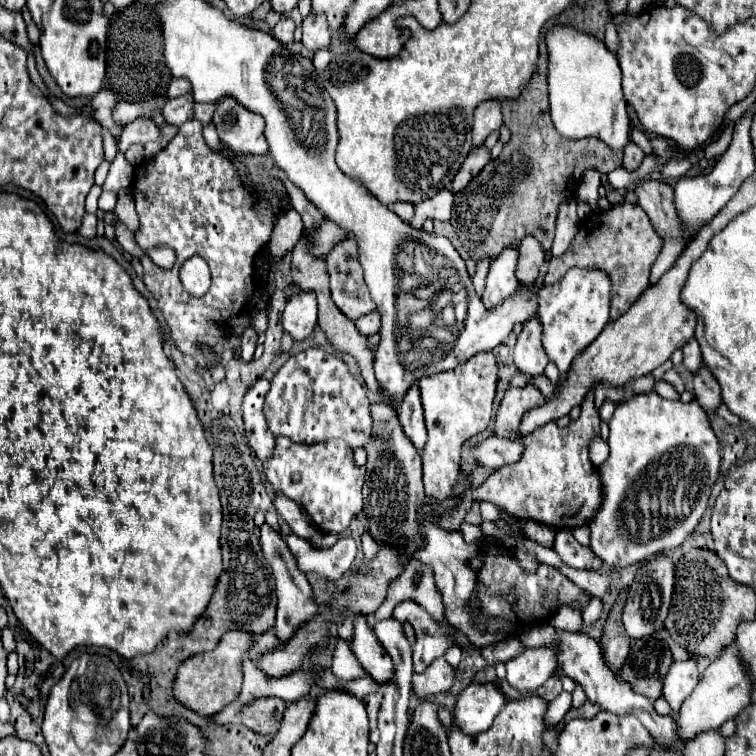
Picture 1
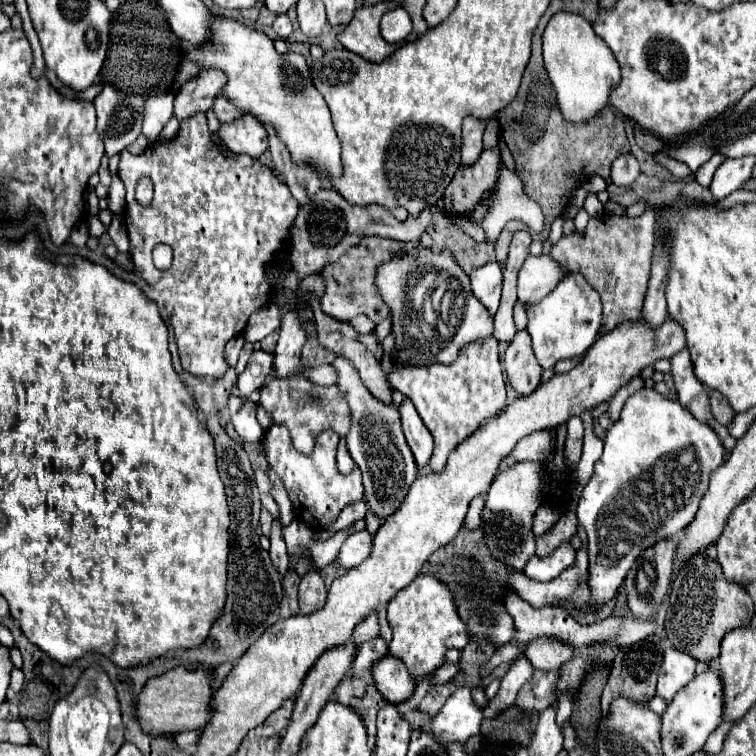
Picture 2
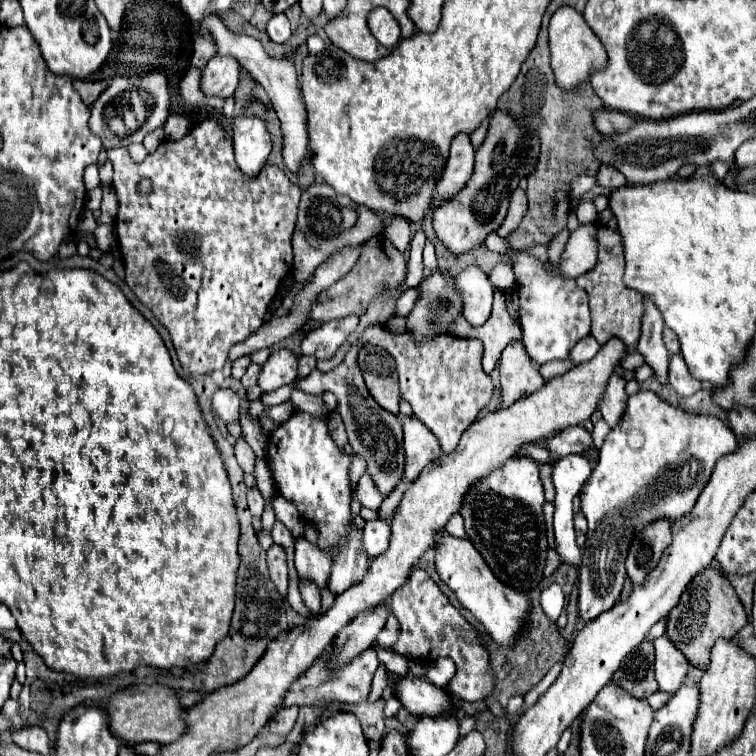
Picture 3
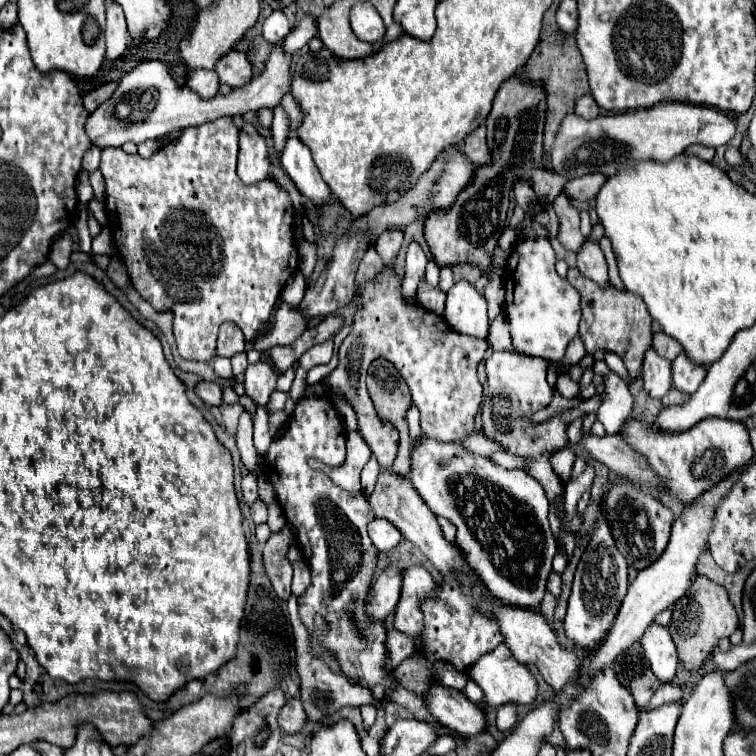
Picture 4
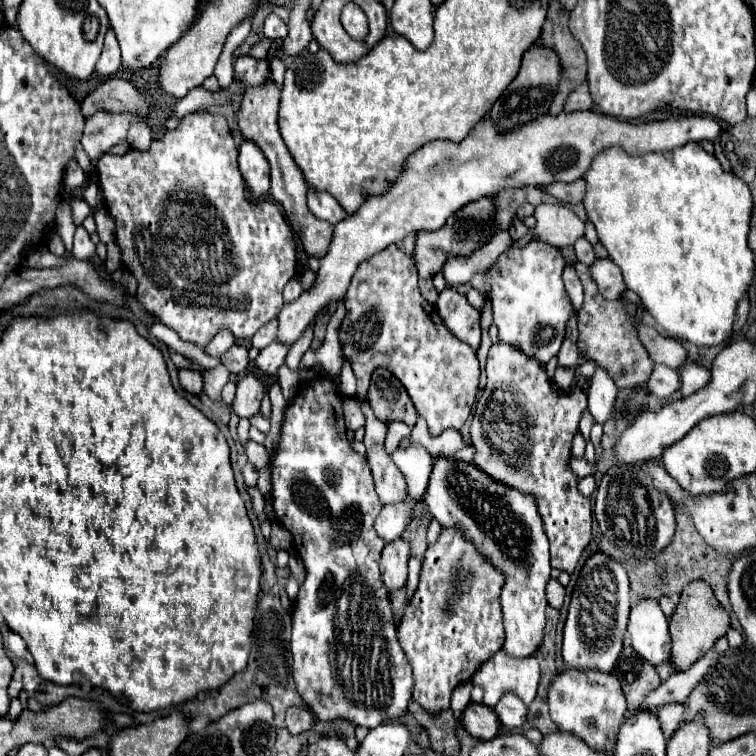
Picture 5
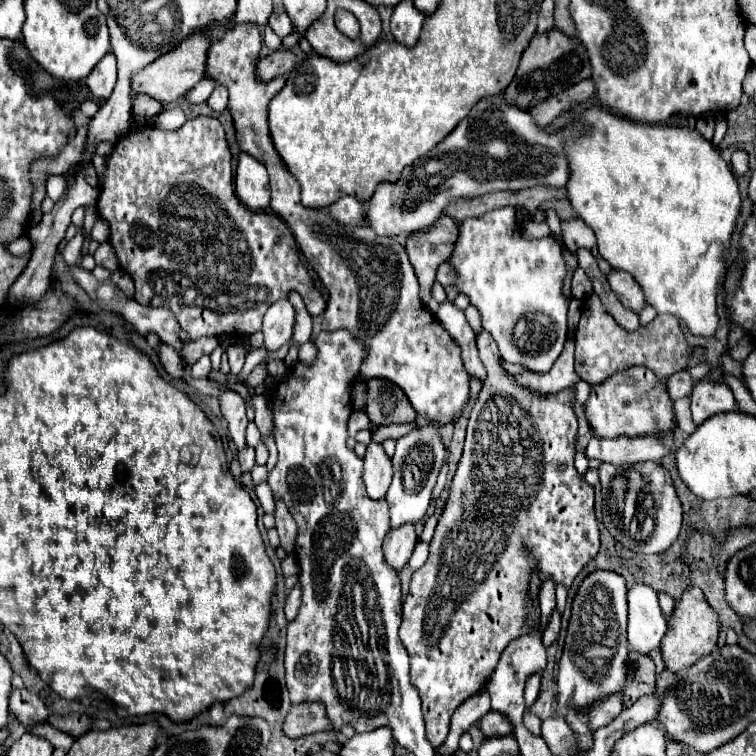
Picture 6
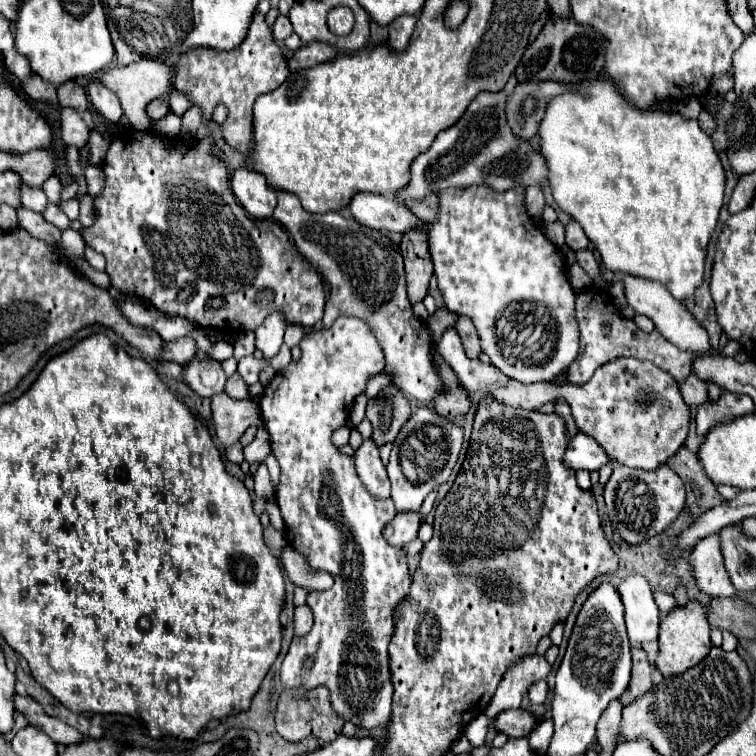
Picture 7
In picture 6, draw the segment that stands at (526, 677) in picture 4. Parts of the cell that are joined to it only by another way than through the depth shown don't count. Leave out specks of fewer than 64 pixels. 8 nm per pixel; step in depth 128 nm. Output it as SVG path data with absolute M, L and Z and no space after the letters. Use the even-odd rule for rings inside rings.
M540 674L528 676L528 680L526 680L526 692L524 692L526 706L532 706L532 702L534 702L536 696L538 696L538 690L540 690ZM480 692L472 698L468 698L452 716L452 726L448 738L460 738L462 732L466 732L474 722L478 722L486 712L491 710L490 696L486 692Z

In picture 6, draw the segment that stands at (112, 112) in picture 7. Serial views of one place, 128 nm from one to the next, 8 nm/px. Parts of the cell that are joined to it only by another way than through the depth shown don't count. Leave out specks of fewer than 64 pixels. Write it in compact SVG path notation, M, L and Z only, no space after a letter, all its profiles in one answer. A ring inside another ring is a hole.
M108 52L96 64L96 68L88 74L86 84L98 102L104 102L112 94L112 88L116 84L116 56L112 52Z

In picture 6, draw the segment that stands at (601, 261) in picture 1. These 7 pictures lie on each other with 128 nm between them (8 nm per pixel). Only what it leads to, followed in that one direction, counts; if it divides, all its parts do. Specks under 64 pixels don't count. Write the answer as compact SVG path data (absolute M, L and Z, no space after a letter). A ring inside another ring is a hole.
M590 294L582 306L582 318L574 333L576 342L576 374L590 384L602 384L608 376L624 372L634 366L644 366L652 370L660 380L666 376L684 370L688 366L688 346L682 334L679 320L670 315L658 315L646 327L636 332L628 332L616 324L616 320L604 310L600 298Z

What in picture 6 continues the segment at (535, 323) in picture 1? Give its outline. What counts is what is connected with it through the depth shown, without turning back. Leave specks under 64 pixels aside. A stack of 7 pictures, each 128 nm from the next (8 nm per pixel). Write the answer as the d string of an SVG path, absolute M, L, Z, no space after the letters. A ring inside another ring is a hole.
M482 332L482 334L476 336L476 340L478 340L480 360L486 368L486 380L484 380L482 392L478 394L478 400L476 400L476 404L470 412L464 454L462 454L462 460L458 462L458 470L454 474L448 504L444 508L442 518L438 520L436 534L430 542L430 556L428 556L426 564L412 576L410 596L406 596L406 600L404 600L404 612L402 612L402 624L400 624L400 640L410 654L410 680L420 692L422 712L424 712L424 722L426 722L426 734L428 734L428 740L434 746L440 746L446 740L446 736L450 732L450 718L452 718L454 710L464 700L468 700L470 696L484 690L484 682L488 682L488 678L494 672L498 658L504 652L504 648L508 646L508 642L518 638L526 630L528 608L526 608L526 602L524 602L524 592L528 590L528 580L530 580L530 572L532 572L534 562L540 566L540 578L542 580L552 576L558 584L564 584L564 586L570 588L576 574L582 570L584 564L588 564L590 558L596 556L596 552L600 548L600 534L598 534L598 524L596 524L596 516L594 516L594 488L574 468L574 446L576 446L578 420L576 420L576 414L574 414L572 400L574 400L576 390L566 388L558 394L548 394L548 396L524 390L520 384L516 384L516 378L512 378L510 372L502 366L502 356L500 356L492 336L488 336L488 332ZM522 544L526 544L532 550L530 558L524 554Z

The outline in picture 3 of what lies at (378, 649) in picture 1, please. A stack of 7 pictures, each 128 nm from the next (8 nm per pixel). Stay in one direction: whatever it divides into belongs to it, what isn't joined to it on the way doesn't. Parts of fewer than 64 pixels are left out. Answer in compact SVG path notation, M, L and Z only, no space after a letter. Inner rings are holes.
M394 676L392 688L394 688L394 696L400 700L400 704L410 714L436 716L436 714L454 712L450 694L446 690L434 686L426 678L414 678L414 676L398 678L398 676Z

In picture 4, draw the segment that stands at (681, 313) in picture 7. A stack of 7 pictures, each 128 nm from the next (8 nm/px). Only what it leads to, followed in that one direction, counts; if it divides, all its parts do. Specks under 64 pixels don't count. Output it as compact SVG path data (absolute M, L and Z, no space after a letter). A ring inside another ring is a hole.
M586 238L584 244L580 246L580 250L576 252L576 256L578 256L576 258L578 270L586 278L590 278L596 284L604 286L606 280L608 280L608 264L606 264L606 258L604 258L604 254L600 250L600 244L596 240Z

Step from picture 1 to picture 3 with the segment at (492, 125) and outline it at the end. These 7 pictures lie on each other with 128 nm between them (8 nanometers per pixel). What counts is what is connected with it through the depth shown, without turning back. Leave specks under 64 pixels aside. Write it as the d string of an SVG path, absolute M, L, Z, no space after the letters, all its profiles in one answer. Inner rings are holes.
M466 132L456 134L456 138L452 140L450 158L446 162L446 172L442 174L434 194L436 202L440 202L442 198L450 198L464 188L464 184L470 180L474 170L474 154L476 150L470 142L470 134Z

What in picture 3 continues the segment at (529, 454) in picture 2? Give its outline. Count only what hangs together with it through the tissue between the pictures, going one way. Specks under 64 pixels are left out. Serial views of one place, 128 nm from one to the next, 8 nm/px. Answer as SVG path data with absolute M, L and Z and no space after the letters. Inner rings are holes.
M572 426L572 428L566 428L564 432L556 432L556 436L548 436L548 440L544 440L544 442L546 442L546 450L556 460L560 460L568 454L584 452L592 446L592 438L590 438L588 430L582 426Z

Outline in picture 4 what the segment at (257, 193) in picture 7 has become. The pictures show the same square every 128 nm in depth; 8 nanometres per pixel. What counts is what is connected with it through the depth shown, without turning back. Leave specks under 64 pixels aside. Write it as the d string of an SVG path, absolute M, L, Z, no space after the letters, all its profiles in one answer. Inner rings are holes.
M250 122L240 128L240 152L238 152L238 176L244 184L256 184L270 174L270 156L266 138Z

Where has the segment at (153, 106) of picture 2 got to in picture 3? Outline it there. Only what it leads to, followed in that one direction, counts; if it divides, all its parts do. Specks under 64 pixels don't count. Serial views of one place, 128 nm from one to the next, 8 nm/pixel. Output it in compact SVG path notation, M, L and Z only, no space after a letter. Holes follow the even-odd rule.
M164 126L152 130L152 132L148 134L148 138L144 138L144 146L146 146L148 152L154 152L156 146L158 146L162 140L164 140Z

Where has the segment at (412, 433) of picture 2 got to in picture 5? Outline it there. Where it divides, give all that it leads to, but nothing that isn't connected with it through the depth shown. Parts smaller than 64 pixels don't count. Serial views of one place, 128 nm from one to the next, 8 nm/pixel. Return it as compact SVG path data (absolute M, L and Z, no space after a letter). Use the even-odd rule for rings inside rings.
M438 456L432 466L424 502L432 518L444 528L462 530L464 538L472 542L480 556L504 572L506 582L500 592L506 630L504 650L514 658L530 656L542 642L546 624L544 610L548 606L546 584L550 580L548 536L536 508L536 498L530 492L520 492L518 488L500 484L500 480L492 480L486 472L480 472L476 464Z

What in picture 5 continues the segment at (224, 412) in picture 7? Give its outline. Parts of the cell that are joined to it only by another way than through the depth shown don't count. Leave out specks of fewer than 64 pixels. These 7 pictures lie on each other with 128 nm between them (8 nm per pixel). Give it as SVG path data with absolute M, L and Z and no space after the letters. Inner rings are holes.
M248 372L238 382L232 408L240 418L252 418L254 414L258 414L264 396L266 396L266 384L254 372ZM250 440L248 446L246 446L246 454L248 454L248 462L250 462L252 466L256 466L258 470L262 470L262 468L268 466L270 456L268 456L268 452L266 452L264 446L260 446L260 444L256 444L256 442Z

